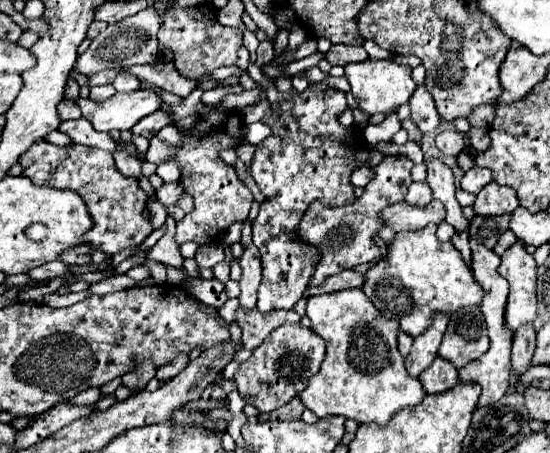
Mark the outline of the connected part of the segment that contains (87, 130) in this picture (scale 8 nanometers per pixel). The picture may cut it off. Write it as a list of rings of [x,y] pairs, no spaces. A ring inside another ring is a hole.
[[[87,119],[63,121],[61,127],[59,127],[59,131],[65,133],[65,135],[69,135],[71,141],[79,143],[79,145],[99,147],[99,149],[105,149],[105,151],[115,151],[119,147],[119,143],[115,143],[109,133],[95,131]]]

